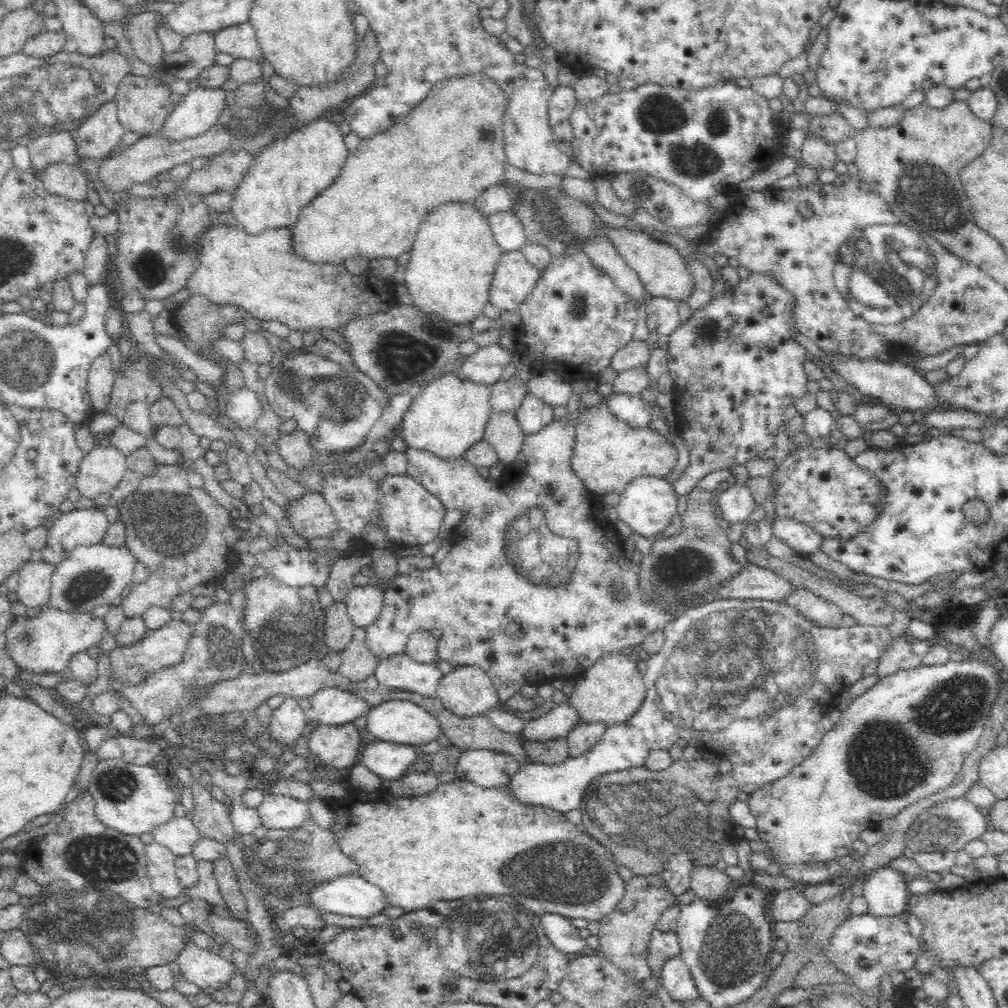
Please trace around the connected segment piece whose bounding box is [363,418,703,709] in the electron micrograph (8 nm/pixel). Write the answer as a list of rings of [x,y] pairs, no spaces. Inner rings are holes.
[[[565,418],[556,419],[550,422],[548,426],[538,432],[524,436],[524,442],[520,446],[520,452],[516,454],[514,461],[505,466],[505,473],[500,482],[494,482],[489,477],[484,477],[478,471],[477,467],[470,464],[464,457],[448,459],[436,456],[428,451],[408,447],[407,453],[407,475],[415,482],[418,482],[427,492],[436,496],[444,510],[462,511],[466,516],[453,529],[451,534],[451,550],[446,554],[443,562],[439,566],[433,566],[429,569],[414,569],[409,574],[398,574],[389,588],[383,593],[383,610],[379,618],[366,626],[364,645],[368,650],[378,658],[388,658],[406,652],[406,645],[414,632],[430,632],[433,629],[442,630],[442,636],[438,641],[438,659],[448,660],[453,667],[474,665],[478,666],[490,677],[496,695],[498,695],[497,707],[505,709],[506,702],[515,694],[520,692],[524,685],[532,685],[538,688],[543,684],[551,683],[555,678],[560,680],[573,680],[581,676],[583,672],[590,668],[604,654],[614,654],[621,652],[628,646],[640,645],[648,636],[658,630],[663,630],[668,622],[683,610],[692,608],[694,605],[702,604],[703,598],[690,600],[684,604],[684,609],[662,609],[661,604],[653,602],[649,594],[641,589],[638,573],[639,565],[630,562],[628,543],[620,537],[612,523],[602,510],[599,496],[589,492],[584,484],[575,476],[572,467],[570,467],[570,456],[572,456],[572,444],[575,440],[575,423],[567,421]]]

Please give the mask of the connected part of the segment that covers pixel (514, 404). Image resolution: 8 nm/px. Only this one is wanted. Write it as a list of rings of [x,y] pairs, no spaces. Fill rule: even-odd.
[[[518,376],[505,381],[496,381],[489,389],[491,412],[513,412],[520,406],[522,398],[529,390],[527,384]]]

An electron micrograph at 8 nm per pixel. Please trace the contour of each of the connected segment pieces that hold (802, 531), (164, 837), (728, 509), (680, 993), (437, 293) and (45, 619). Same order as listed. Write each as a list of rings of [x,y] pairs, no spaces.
[[[774,514],[771,524],[773,535],[802,556],[821,550],[823,537],[814,529],[790,517],[780,518]]]
[[[173,816],[152,830],[153,840],[170,849],[175,856],[188,856],[194,842],[202,837],[196,825],[186,816]]]
[[[730,486],[716,496],[717,512],[723,525],[748,522],[757,507],[755,498],[747,486]]]
[[[680,955],[664,962],[660,978],[662,986],[674,1001],[682,1003],[699,998],[691,973]]]
[[[444,202],[422,218],[409,252],[405,284],[413,296],[413,304],[421,308],[422,312],[441,314],[446,320],[456,324],[472,322],[482,314],[482,308],[488,302],[495,266],[503,252],[493,237],[488,214],[480,212],[474,203]]]
[[[42,608],[35,617],[16,617],[6,630],[6,654],[20,669],[40,675],[61,673],[74,654],[89,651],[96,646],[104,634],[102,618],[92,618],[88,612],[63,612],[52,608]]]

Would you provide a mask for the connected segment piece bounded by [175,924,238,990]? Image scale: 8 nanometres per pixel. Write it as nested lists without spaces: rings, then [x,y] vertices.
[[[189,924],[181,925],[184,930],[184,946],[182,953],[175,960],[180,967],[182,977],[196,985],[198,989],[218,987],[224,989],[230,978],[238,972],[233,962],[228,962],[219,955],[201,949],[192,939],[193,928]]]

